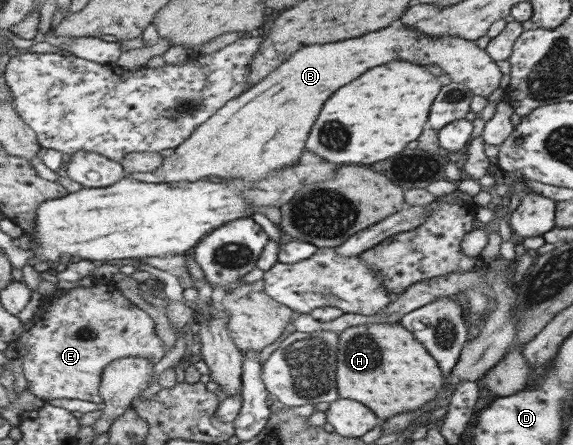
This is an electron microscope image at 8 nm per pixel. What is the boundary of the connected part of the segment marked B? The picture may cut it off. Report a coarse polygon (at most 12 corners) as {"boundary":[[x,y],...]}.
{"boundary":[[400,21],[303,47],[203,123],[148,183],[256,183],[301,162],[336,89],[390,61],[490,97],[486,49]]}

